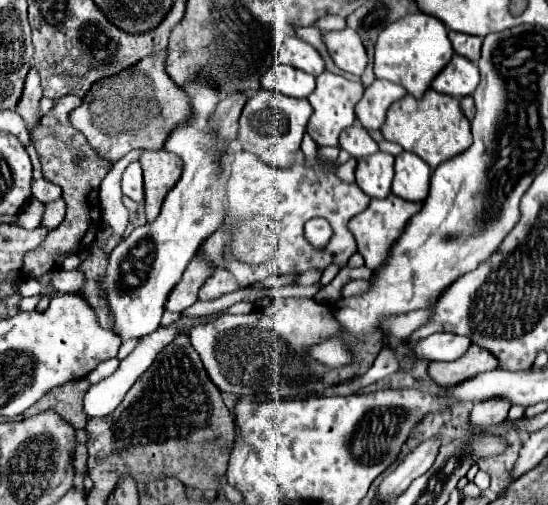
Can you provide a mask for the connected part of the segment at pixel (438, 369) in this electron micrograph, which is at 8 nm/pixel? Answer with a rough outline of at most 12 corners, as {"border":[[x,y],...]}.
{"border":[[472,344],[454,362],[432,362],[438,386],[460,384],[496,370],[492,352]]}

